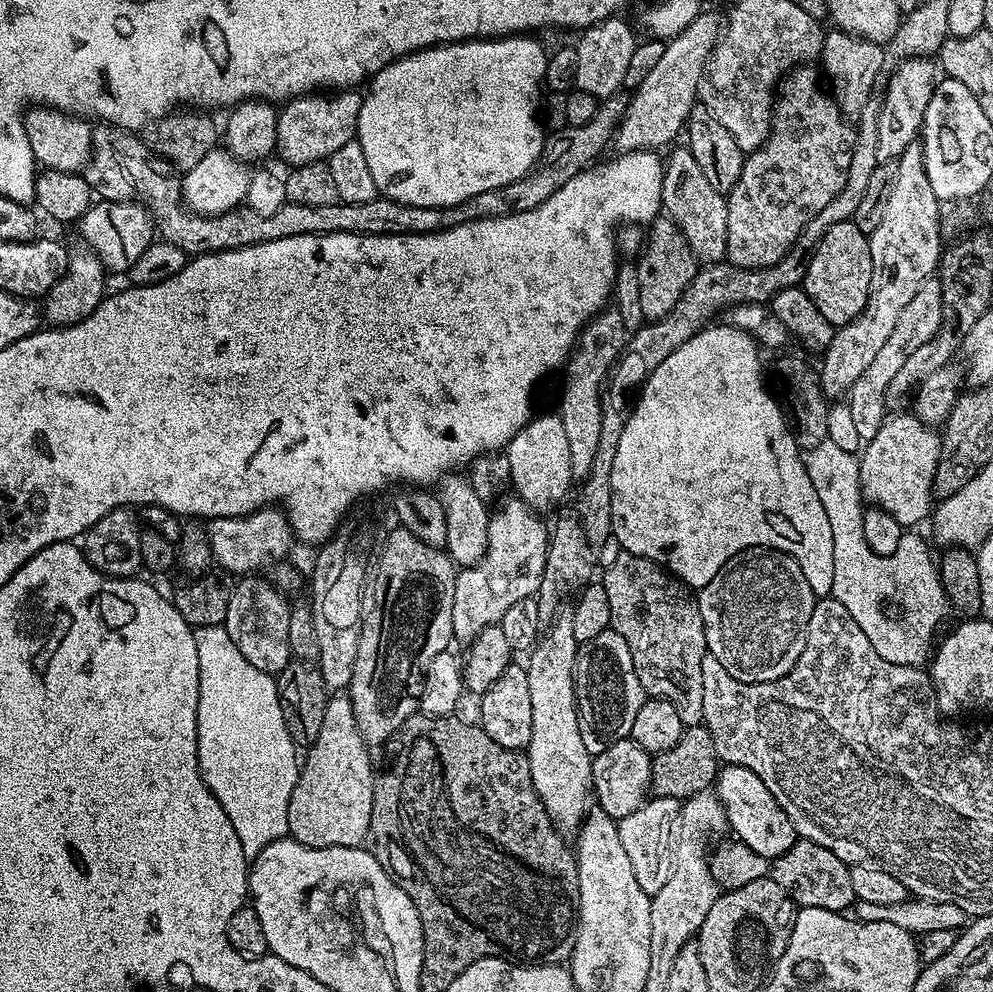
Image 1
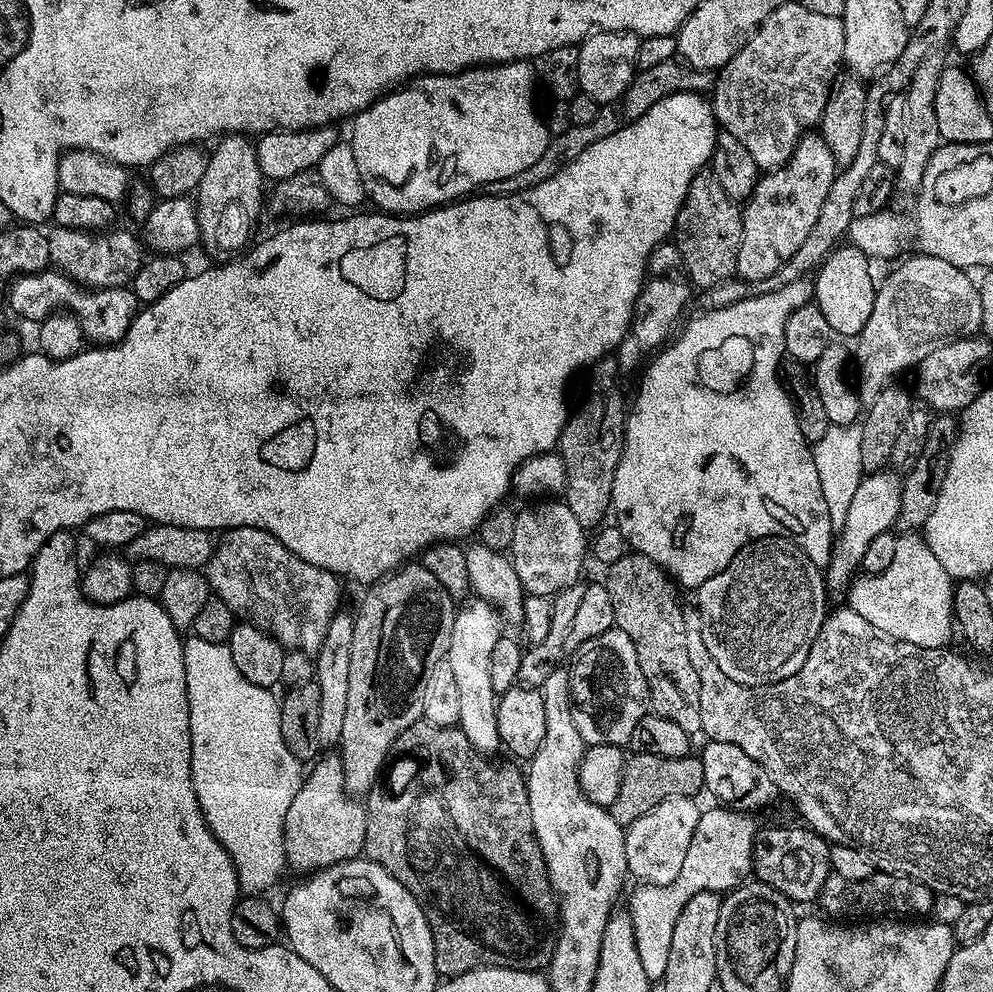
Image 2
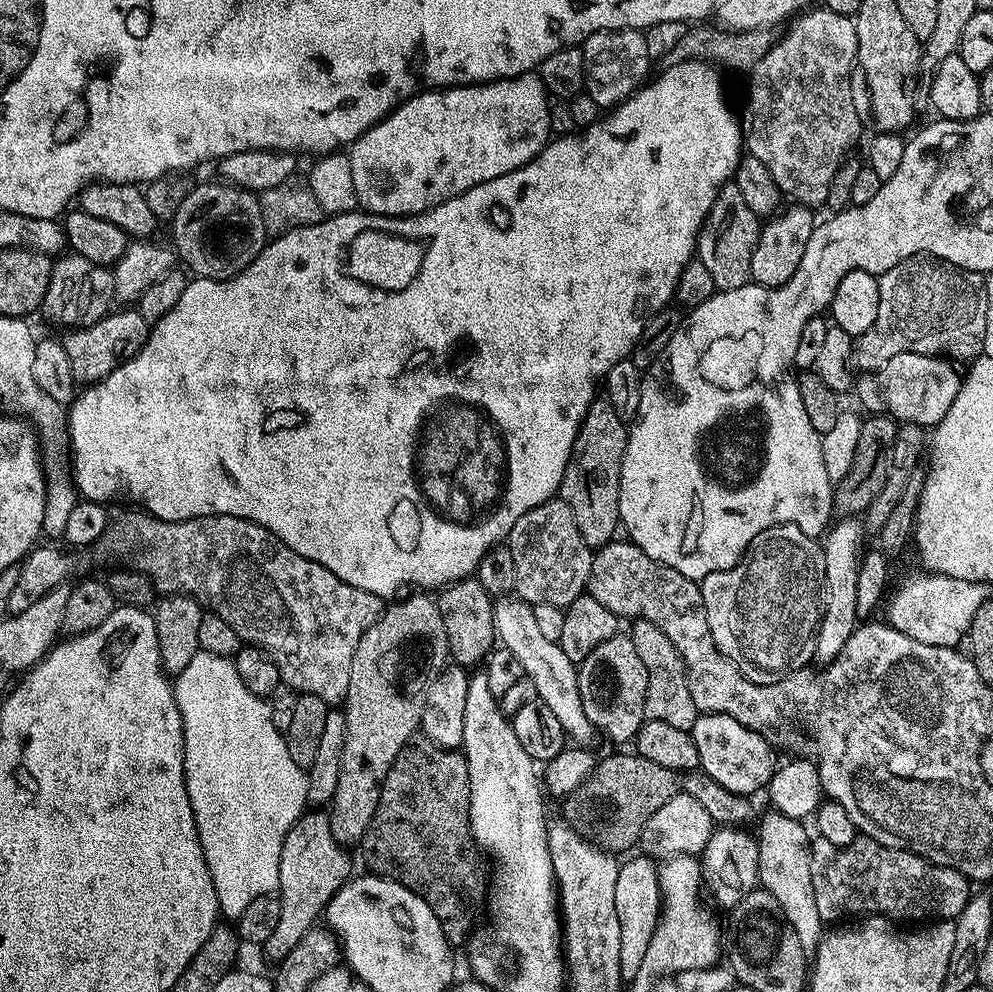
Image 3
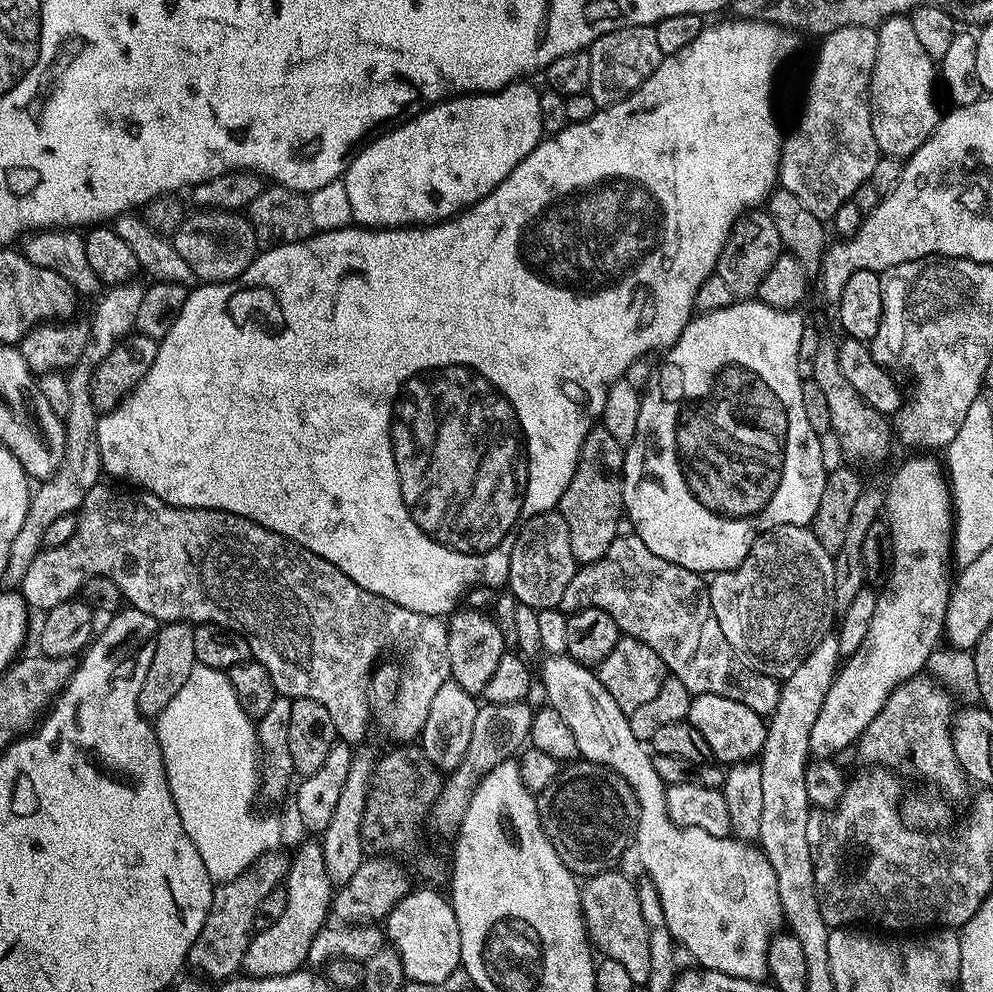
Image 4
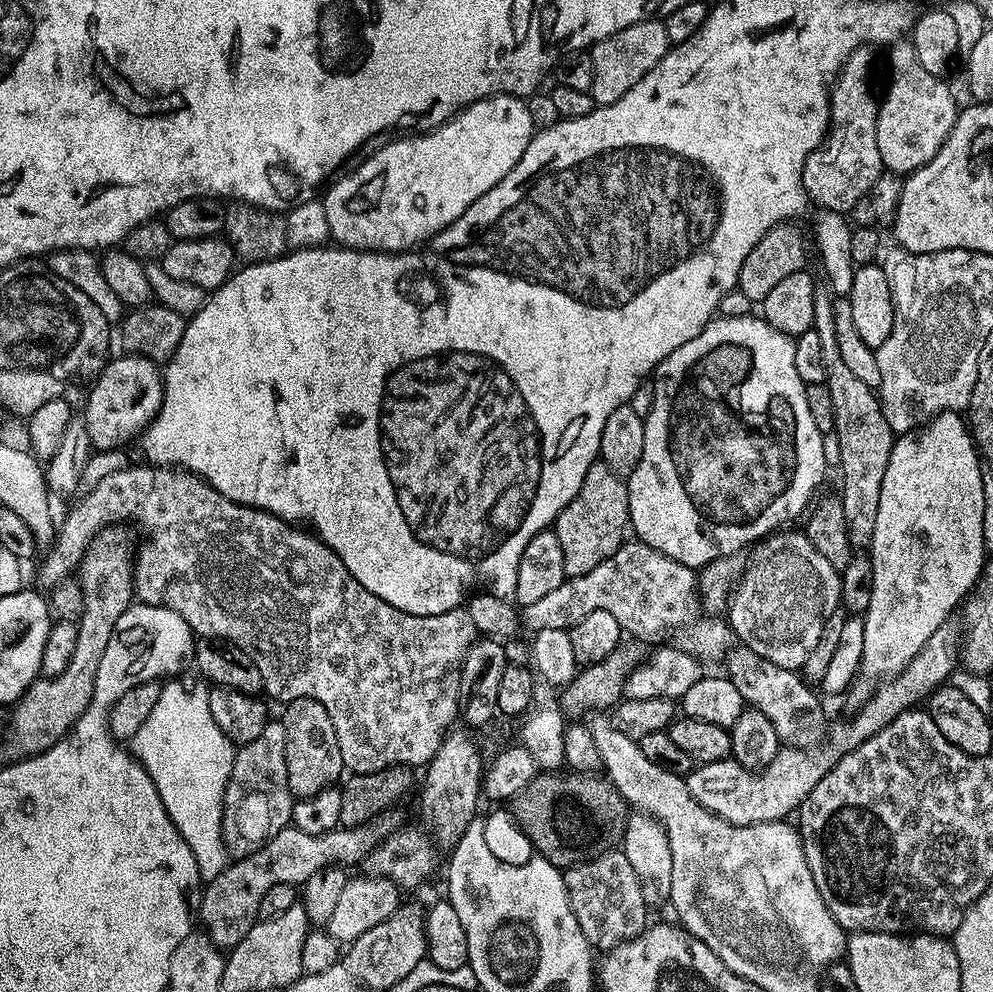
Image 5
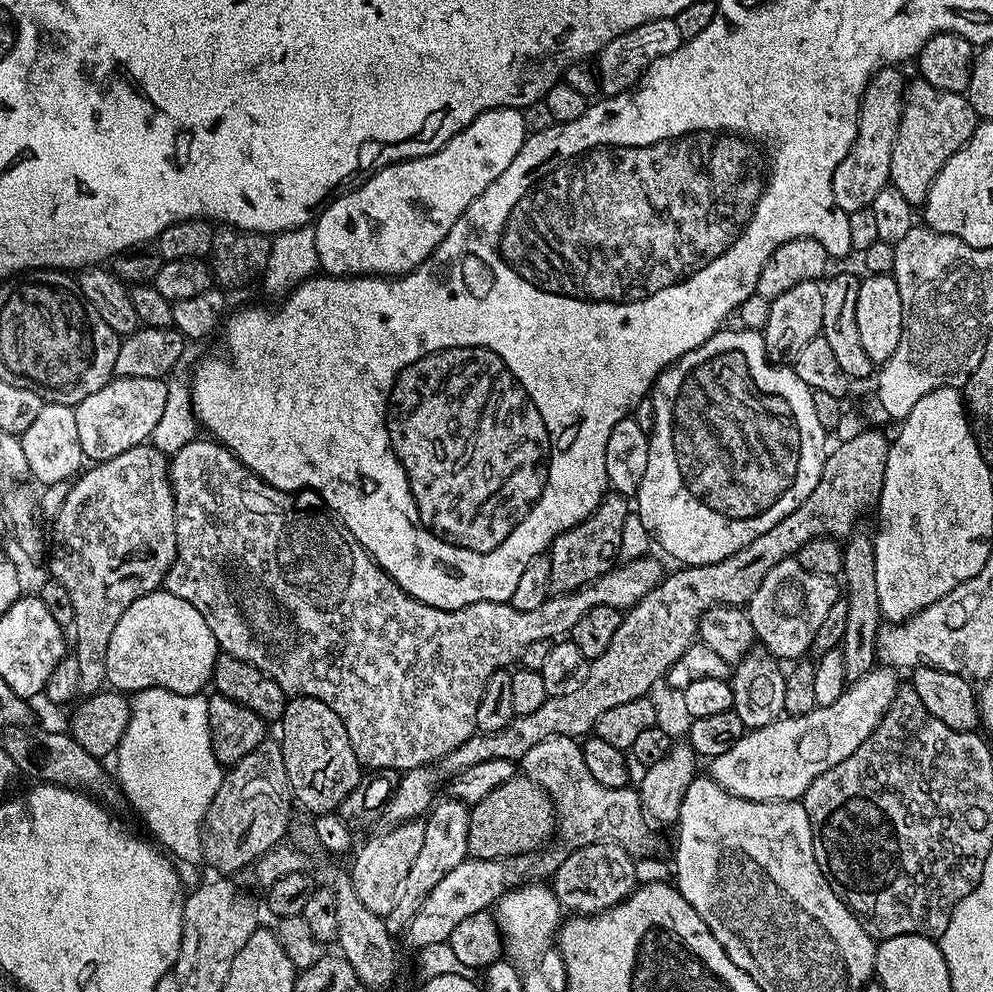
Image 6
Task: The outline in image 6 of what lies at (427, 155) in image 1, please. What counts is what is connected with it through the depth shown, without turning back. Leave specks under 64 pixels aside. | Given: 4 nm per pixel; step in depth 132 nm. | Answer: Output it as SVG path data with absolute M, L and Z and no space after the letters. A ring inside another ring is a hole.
M518 108L486 110L470 122L454 138L450 138L438 151L413 160L399 160L397 164L378 170L364 184L351 192L335 197L314 221L320 268L329 276L387 276L395 278L414 271L423 260L431 256L442 238L450 234L450 226L462 218L466 206L514 162L530 133L524 113Z

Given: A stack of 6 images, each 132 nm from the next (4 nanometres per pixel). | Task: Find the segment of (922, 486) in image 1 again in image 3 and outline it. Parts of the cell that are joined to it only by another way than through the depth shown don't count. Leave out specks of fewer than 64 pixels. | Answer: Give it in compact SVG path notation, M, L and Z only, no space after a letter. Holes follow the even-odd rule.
M840 518L827 529L822 540L824 550L824 595L822 600L822 615L820 629L816 635L817 665L828 664L850 642L850 634L858 626L858 602L856 593L858 587L858 566L862 553L865 551L864 532L860 529L861 521L856 518Z

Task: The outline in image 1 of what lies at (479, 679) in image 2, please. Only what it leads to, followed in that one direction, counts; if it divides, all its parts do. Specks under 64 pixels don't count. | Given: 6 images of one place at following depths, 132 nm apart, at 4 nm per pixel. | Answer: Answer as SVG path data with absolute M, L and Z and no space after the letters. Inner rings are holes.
M519 498L511 499L505 499L499 505L501 508L488 517L486 554L474 566L457 571L452 611L452 634L457 641L472 641L484 628L499 624L514 602L522 602L522 598L539 590L546 566L550 528Z

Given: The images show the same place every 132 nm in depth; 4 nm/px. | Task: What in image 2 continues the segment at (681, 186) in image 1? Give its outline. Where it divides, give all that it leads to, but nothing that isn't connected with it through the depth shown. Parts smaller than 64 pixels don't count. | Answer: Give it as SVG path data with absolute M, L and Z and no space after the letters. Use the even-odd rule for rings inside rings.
M710 170L697 172L688 187L688 197L678 210L674 229L674 241L680 256L684 259L687 279L700 290L713 288L736 276L738 246L742 246L741 205L722 190L718 178Z

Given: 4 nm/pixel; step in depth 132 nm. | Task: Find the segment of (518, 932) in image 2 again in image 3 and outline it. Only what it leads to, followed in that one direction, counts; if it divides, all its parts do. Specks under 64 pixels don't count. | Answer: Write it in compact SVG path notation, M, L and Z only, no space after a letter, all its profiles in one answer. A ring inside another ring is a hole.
M417 734L408 740L386 774L378 810L364 835L363 848L364 860L372 867L369 869L375 875L397 880L427 902L430 910L434 910L434 914L440 919L449 944L463 945L471 937L478 924L472 915L483 904L485 907L490 896L490 864L472 839L470 770L463 751L440 748L423 734Z

